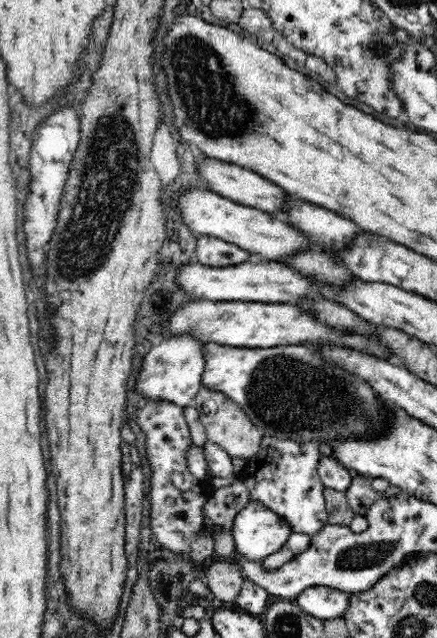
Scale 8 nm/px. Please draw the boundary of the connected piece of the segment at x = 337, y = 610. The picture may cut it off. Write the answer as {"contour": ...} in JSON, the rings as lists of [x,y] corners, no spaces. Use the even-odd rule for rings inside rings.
{"contour":[[[324,587],[308,588],[294,601],[304,612],[322,621],[344,617],[350,607],[350,595]]]}

